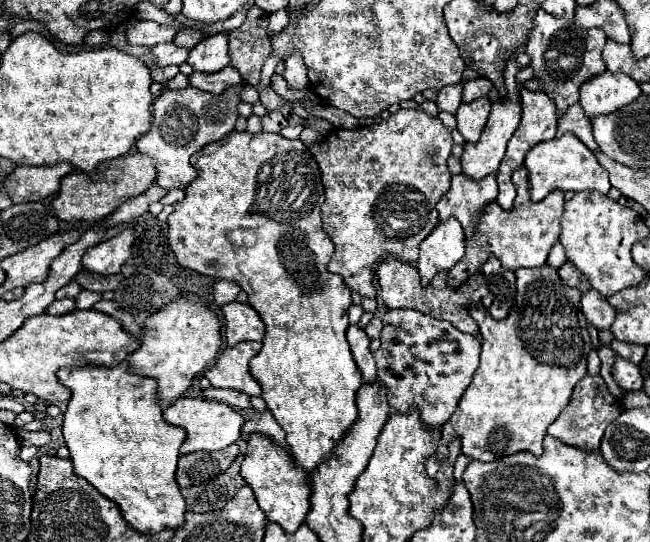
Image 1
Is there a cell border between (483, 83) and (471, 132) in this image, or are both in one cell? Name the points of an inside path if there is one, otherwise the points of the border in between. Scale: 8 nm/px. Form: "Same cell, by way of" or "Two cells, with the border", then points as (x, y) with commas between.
Two cells, with the border (462, 103), (470, 104), (471, 102), (478, 100), (479, 98), (487, 97)

